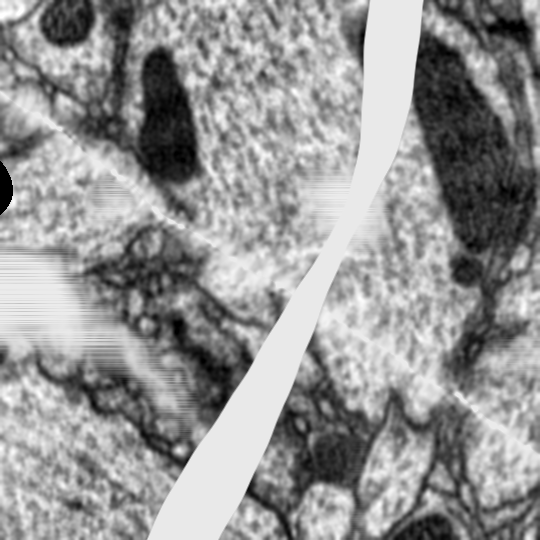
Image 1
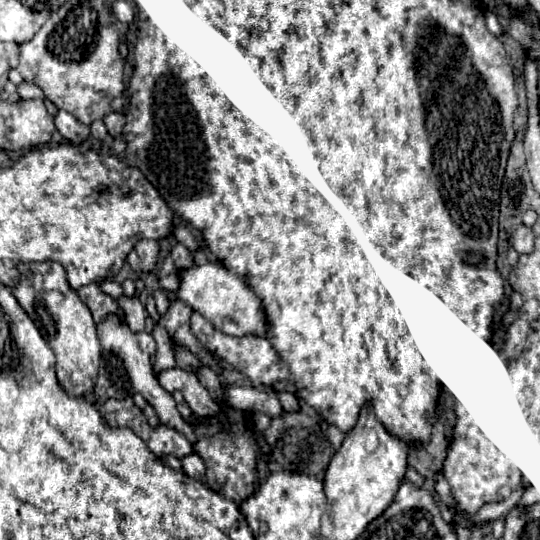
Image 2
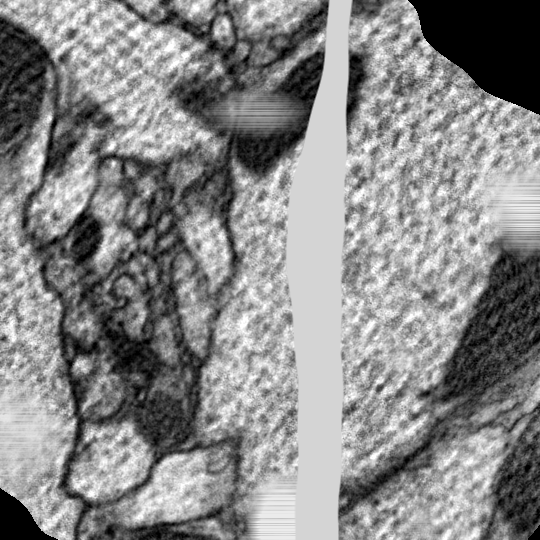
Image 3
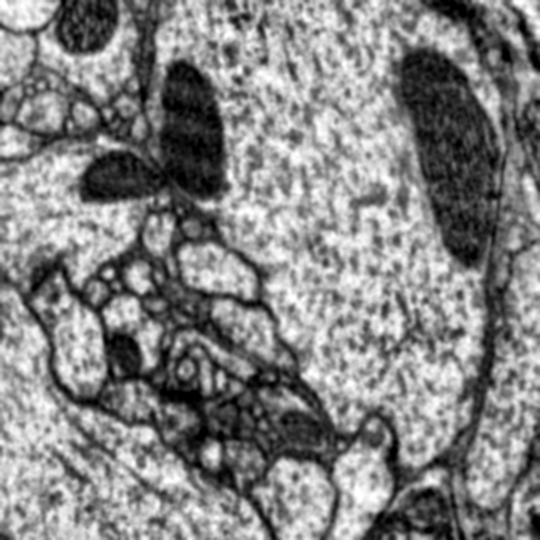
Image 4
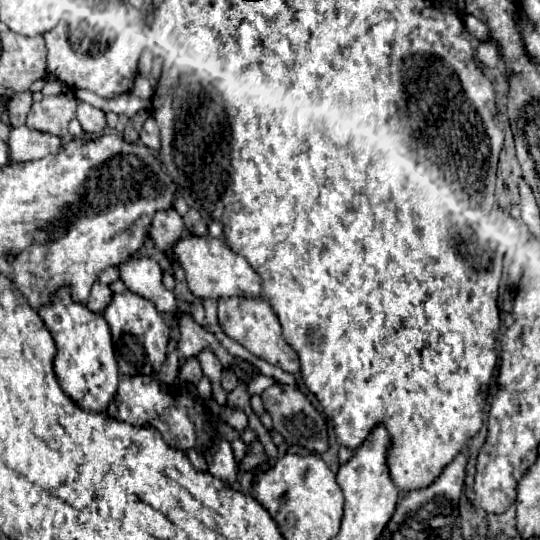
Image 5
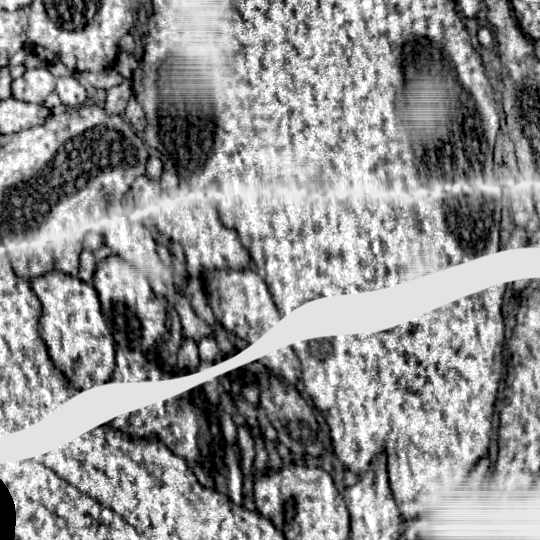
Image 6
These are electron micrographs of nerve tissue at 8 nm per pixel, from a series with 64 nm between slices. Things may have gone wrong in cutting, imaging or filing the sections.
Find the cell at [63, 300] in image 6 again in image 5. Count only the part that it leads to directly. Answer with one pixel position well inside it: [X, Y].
[85, 362]

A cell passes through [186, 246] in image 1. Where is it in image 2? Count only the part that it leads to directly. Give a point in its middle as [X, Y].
[183, 259]

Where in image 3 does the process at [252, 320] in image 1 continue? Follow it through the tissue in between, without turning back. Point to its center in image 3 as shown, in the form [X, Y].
[203, 234]

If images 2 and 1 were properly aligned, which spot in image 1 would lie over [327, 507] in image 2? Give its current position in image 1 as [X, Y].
[358, 511]

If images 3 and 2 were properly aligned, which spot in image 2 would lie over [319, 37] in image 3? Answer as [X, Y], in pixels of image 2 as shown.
[144, 68]

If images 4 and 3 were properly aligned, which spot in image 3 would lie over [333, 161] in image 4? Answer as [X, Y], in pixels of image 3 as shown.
[415, 232]

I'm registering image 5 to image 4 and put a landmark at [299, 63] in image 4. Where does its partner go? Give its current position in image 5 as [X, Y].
[292, 59]

